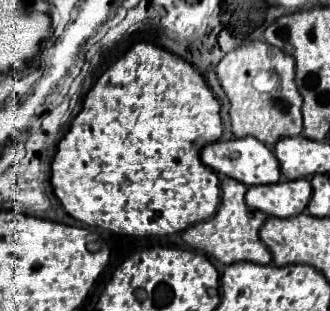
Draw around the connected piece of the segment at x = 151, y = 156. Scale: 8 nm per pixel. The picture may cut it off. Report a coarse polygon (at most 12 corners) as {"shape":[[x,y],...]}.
{"shape":[[132,45],[51,162],[63,208],[123,236],[217,212],[219,102]]}

